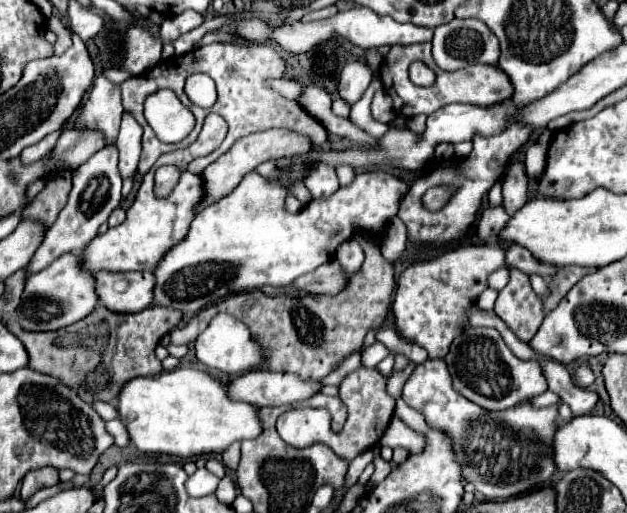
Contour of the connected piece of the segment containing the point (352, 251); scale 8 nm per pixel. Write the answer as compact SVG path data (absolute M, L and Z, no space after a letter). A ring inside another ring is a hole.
M348 241L346 245L340 245L338 247L338 253L336 253L336 261L340 263L342 271L346 273L346 279L344 279L344 287L350 283L352 275L360 269L364 261L364 252L358 241Z

